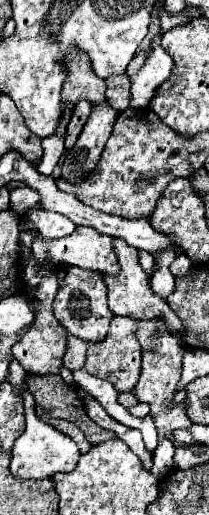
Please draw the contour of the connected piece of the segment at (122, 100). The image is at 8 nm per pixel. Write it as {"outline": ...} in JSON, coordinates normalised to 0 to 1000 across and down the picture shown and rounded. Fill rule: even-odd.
{"outline":[[[541,148],[512,155],[512,198],[560,214],[589,217],[627,202],[627,159],[608,148]]]}

